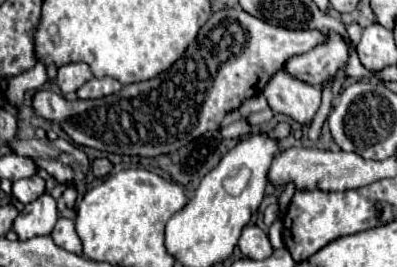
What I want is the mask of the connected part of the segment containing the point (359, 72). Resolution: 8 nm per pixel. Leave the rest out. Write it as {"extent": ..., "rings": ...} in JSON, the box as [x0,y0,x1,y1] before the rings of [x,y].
{"extent":[346,49,377,80],"rings":[[[355,49],[355,51],[353,51],[353,53],[350,55],[350,58],[346,64],[346,74],[350,77],[361,80],[364,77],[370,76],[370,74],[376,75],[377,73],[374,71],[369,71],[361,65]]]}

